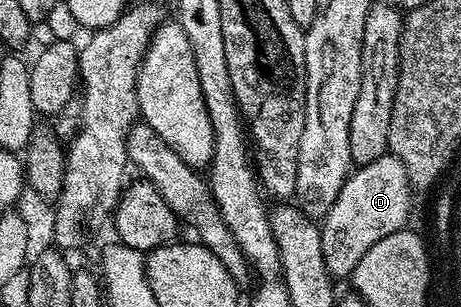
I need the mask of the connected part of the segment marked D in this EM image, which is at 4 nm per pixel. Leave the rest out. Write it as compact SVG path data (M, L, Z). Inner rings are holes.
M376 159L359 166L347 177L336 203L323 217L321 250L325 266L336 279L349 278L372 244L400 230L406 211L406 181L402 167L392 159Z

